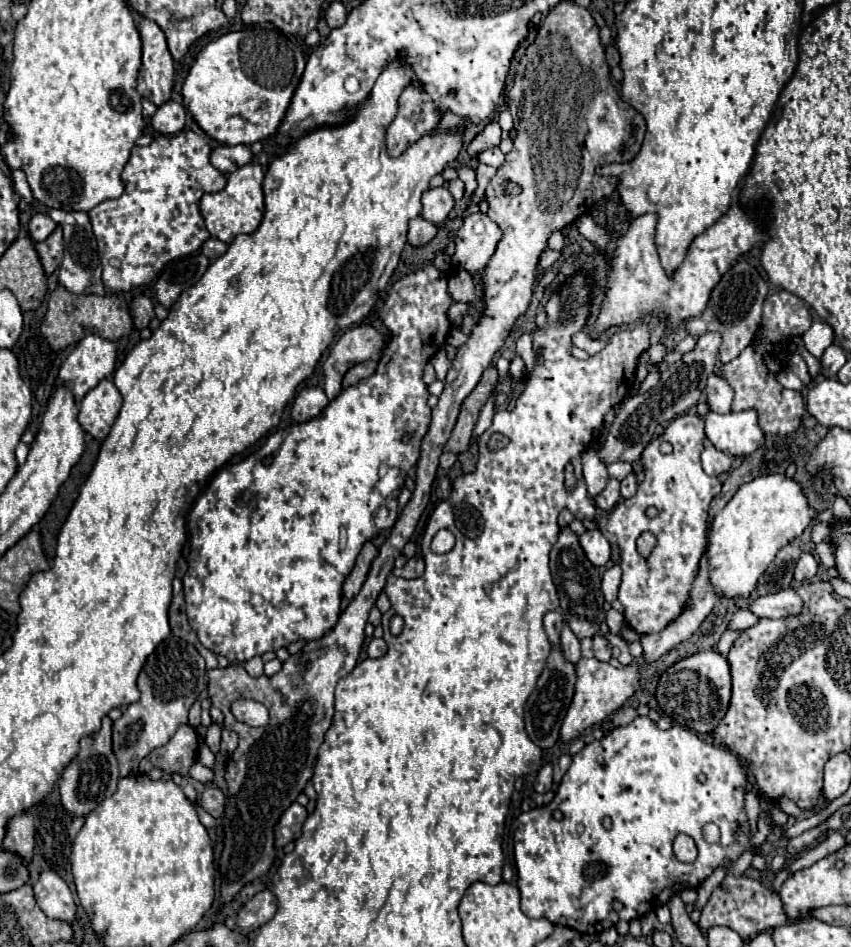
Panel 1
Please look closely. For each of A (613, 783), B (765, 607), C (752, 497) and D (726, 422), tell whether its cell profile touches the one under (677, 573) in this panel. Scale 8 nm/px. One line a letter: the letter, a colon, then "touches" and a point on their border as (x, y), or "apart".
A: apart
B: apart
C: touches (707, 539)
D: touches (704, 426)

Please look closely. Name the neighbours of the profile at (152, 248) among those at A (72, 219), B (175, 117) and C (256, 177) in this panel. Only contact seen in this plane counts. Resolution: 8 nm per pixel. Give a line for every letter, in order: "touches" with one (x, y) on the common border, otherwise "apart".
A: touches (97, 251)
B: touches (170, 134)
C: touches (200, 209)

